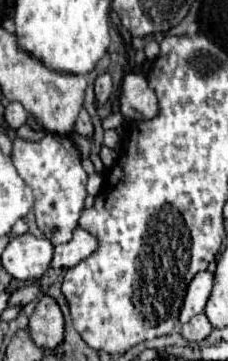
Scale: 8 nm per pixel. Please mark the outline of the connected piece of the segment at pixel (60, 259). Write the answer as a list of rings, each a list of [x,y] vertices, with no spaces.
[[[77,227],[77,229],[73,231],[73,239],[71,239],[69,243],[55,247],[51,265],[53,265],[53,267],[63,267],[63,269],[75,267],[79,261],[83,261],[83,259],[87,259],[91,253],[95,253],[97,247],[99,247],[97,237],[91,235],[91,233],[87,233],[87,229]]]

